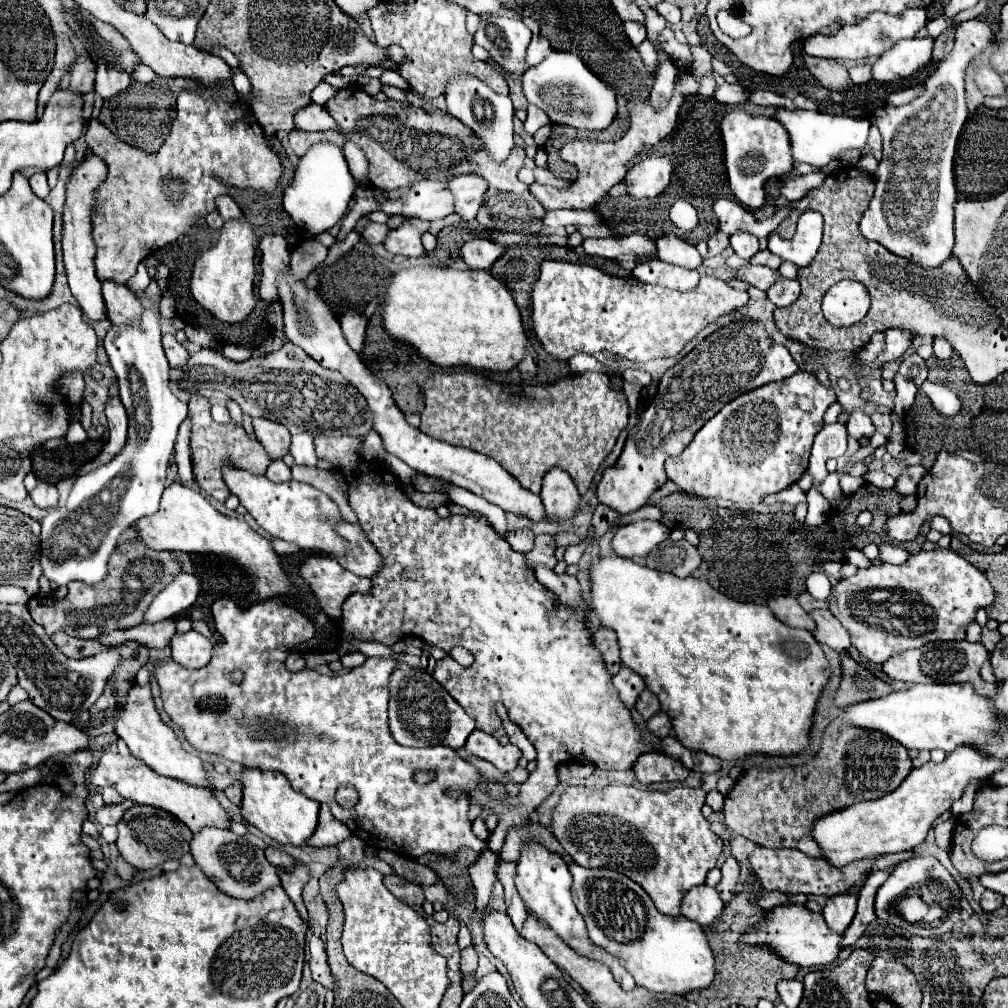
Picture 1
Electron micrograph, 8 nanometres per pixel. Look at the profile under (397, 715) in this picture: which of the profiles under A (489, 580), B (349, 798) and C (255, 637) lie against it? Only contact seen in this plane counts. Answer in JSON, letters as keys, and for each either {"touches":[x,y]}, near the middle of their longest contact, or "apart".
{"A":{"touches":[454,699]},"B":"apart","C":{"touches":[389,727]}}

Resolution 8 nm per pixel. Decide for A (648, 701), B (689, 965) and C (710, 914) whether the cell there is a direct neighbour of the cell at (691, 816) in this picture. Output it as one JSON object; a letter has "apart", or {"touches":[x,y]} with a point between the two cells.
{"A":"apart","B":{"touches":[634,881]},"C":{"touches":[684,894]}}

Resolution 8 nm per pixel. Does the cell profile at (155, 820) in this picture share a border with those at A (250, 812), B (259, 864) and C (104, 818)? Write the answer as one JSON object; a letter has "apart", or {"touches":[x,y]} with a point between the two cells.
{"A":"apart","B":{"touches":[189,843]},"C":{"touches":[124,813]}}

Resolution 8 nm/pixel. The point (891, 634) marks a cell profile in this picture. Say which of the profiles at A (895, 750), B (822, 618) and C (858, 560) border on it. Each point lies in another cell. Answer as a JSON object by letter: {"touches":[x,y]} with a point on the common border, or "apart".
{"A":"apart","B":{"touches":[841,624]},"C":{"touches":[866,567]}}

